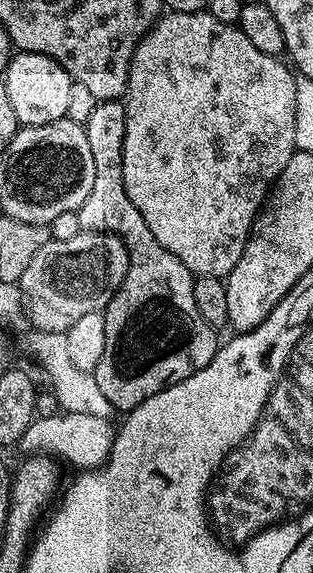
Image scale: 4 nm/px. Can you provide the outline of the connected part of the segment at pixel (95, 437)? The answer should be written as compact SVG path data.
M55 411L35 418L19 441L25 455L54 457L60 462L76 465L76 470L102 469L111 460L115 429L108 419L83 413Z

